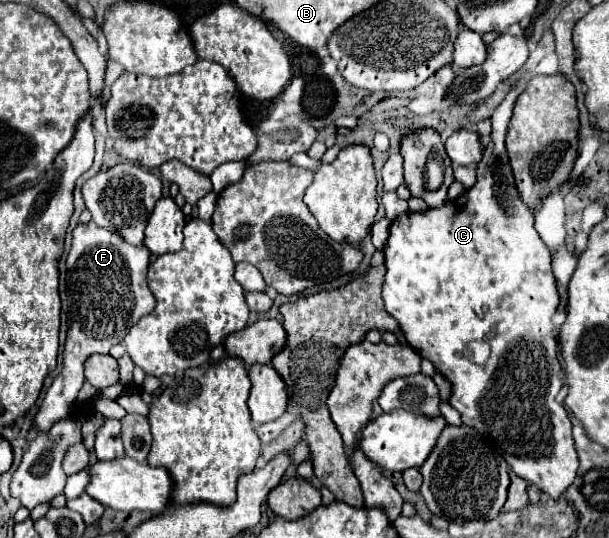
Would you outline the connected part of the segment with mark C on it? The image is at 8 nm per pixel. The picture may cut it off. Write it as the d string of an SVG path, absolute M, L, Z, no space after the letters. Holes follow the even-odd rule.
M512 84L510 92L506 94L506 98L500 102L500 106L494 110L492 114L492 140L484 150L484 158L478 164L478 182L464 192L460 198L446 202L440 208L430 208L426 212L406 212L400 214L392 226L390 226L390 238L388 244L384 248L384 256L386 256L386 280L382 286L382 300L384 300L384 308L390 316L394 316L394 320L398 322L400 330L406 336L406 342L422 356L428 358L436 370L452 384L452 396L450 396L450 404L460 412L460 420L466 426L474 426L476 430L488 432L492 442L496 442L496 446L500 448L504 460L510 464L510 468L524 480L528 480L530 484L536 484L544 494L558 498L576 478L576 470L578 470L578 456L574 450L574 440L572 440L572 422L568 416L568 410L564 408L564 404L560 404L556 400L560 388L562 388L562 376L560 376L560 360L558 360L558 352L556 352L556 326L552 322L552 316L558 310L560 304L560 294L556 288L556 280L552 274L552 266L550 266L550 250L546 248L546 244L542 242L542 238L538 236L538 232L534 230L534 214L532 210L522 202L522 198L518 196L518 188L514 184L514 174L510 168L510 160L508 160L508 152L506 152L506 132L508 132L508 124L510 124L510 116L514 110L514 104L518 100L518 96L524 90L518 84ZM470 340L486 340L490 344L490 358L486 364L474 364L472 360L464 358L464 348Z

